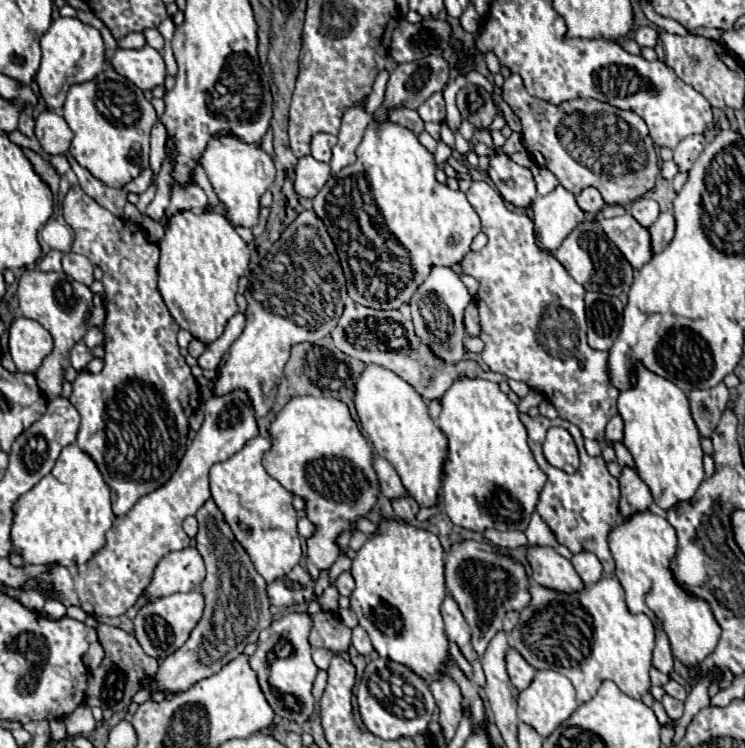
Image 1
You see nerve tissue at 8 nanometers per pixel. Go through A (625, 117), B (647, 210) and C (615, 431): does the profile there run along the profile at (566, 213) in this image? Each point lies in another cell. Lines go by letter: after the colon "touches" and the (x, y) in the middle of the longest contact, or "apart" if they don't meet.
A: touches (567, 188)
B: apart
C: apart

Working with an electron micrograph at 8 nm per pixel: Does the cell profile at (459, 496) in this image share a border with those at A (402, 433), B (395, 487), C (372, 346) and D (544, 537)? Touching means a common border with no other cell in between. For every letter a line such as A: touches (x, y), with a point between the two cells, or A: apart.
A: touches (444, 457)
B: apart
C: touches (469, 377)
D: touches (529, 520)

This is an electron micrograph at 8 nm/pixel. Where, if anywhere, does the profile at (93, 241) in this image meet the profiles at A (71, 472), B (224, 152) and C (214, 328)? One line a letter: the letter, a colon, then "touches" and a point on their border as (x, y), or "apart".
A: touches (100, 472)
B: apart
C: touches (160, 293)

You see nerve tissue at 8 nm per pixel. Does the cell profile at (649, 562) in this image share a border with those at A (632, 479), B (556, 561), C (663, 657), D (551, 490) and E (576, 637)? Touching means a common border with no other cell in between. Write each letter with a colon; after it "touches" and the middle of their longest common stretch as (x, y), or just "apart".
A: touches (636, 511)
B: apart
C: touches (668, 639)
D: touches (608, 545)
E: touches (626, 603)

